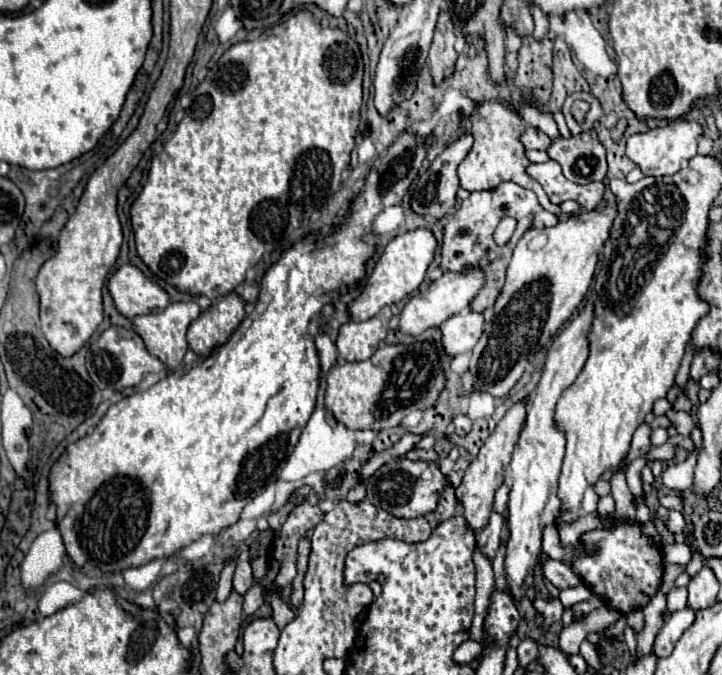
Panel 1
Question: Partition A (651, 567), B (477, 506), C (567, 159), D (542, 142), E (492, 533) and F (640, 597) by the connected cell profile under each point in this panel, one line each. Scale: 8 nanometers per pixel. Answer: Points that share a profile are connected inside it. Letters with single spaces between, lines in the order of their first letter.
A F
B
C
D
E

